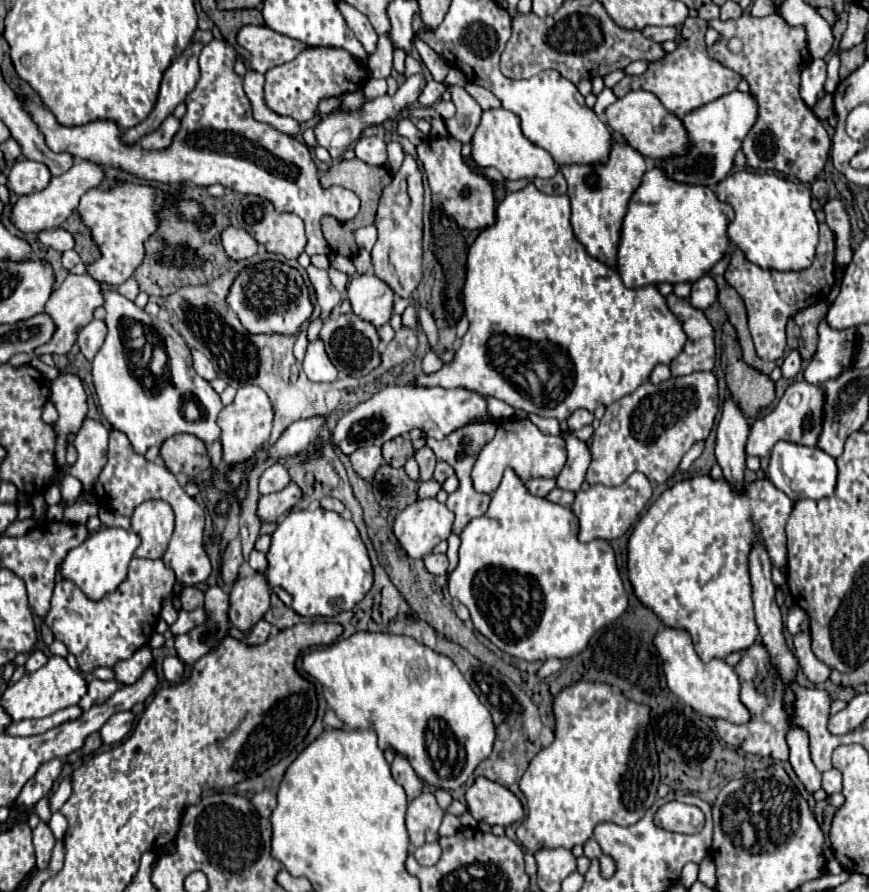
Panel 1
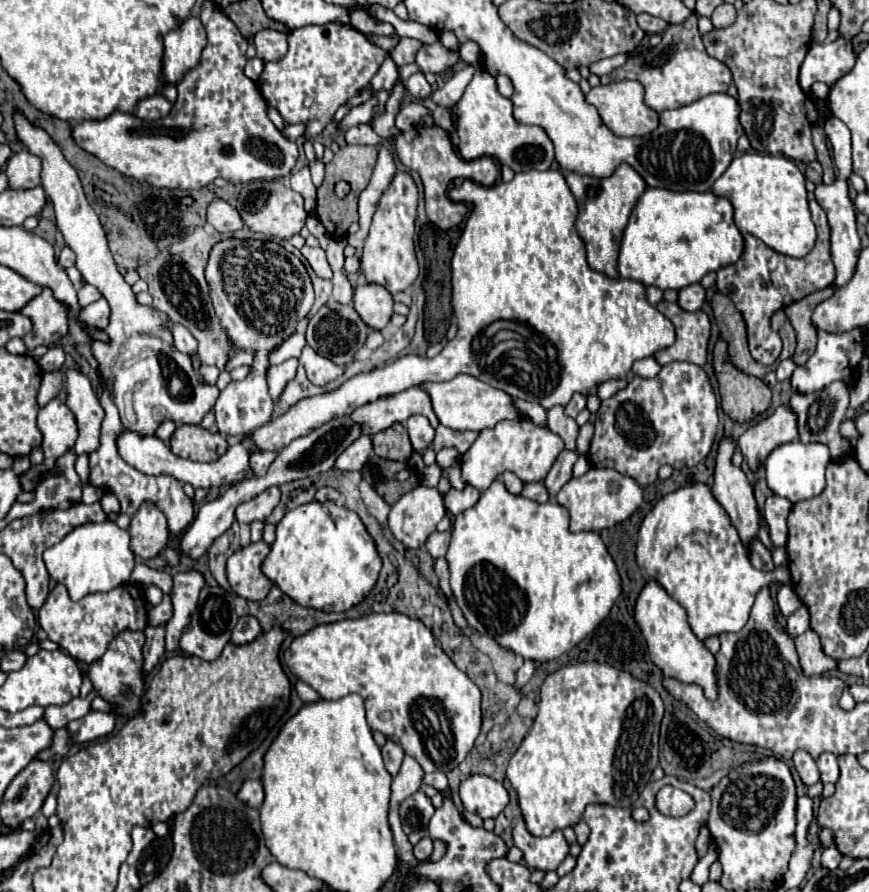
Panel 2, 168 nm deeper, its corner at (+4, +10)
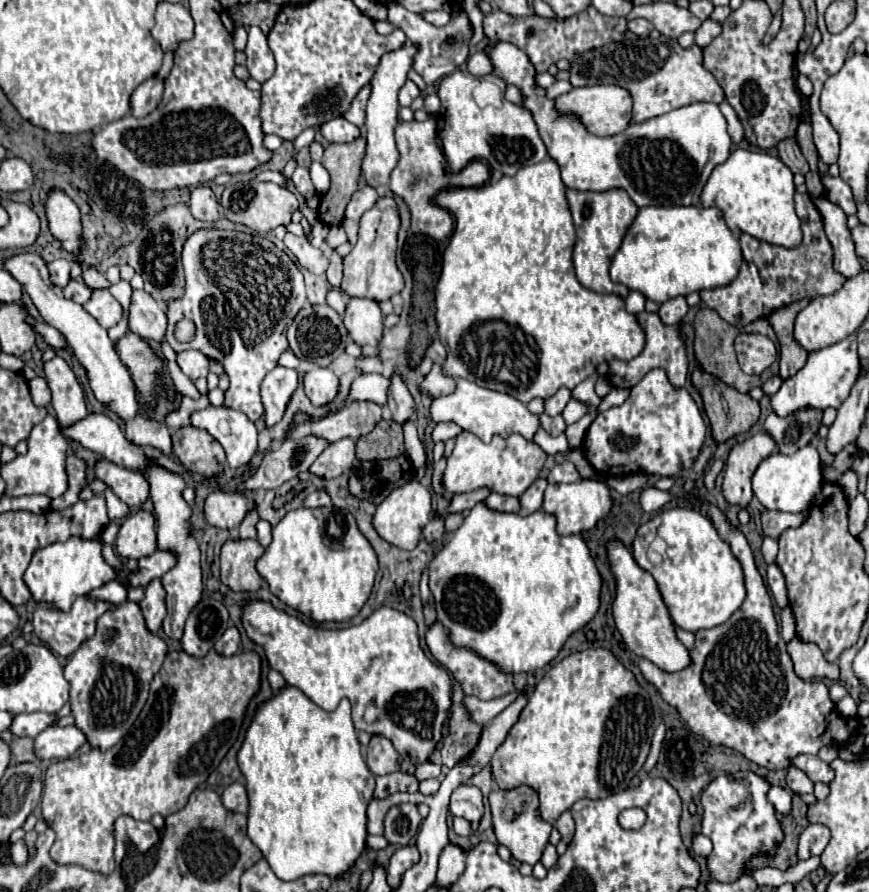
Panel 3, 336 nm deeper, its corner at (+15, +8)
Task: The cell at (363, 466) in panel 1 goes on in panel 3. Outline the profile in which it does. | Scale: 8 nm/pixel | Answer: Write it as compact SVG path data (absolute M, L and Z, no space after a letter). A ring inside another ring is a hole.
M340 439L336 443L330 443L322 451L322 455L310 465L310 473L324 479L334 479L342 473L350 473L352 463L356 459L354 449L356 447L352 439Z

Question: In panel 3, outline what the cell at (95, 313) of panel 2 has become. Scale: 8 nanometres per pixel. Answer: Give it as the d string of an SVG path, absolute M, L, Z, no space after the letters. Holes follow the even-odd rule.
M94 289L92 297L84 303L84 309L98 319L104 329L114 327L122 319L122 305L110 295L108 289Z

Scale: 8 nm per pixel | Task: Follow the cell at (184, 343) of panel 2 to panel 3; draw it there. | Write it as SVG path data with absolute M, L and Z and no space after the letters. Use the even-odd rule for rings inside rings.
M144 289L132 291L128 307L128 329L140 337L164 341L166 313Z

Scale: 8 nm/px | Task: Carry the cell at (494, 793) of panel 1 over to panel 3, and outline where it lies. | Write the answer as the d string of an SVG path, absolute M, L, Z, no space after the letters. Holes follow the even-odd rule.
M472 785L456 787L450 797L450 813L454 817L464 817L470 823L480 821L480 817L484 813L480 789L472 787Z

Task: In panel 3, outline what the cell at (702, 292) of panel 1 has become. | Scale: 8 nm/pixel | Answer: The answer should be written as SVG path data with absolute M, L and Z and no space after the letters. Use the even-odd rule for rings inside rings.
M676 297L676 299L670 299L666 303L660 305L660 319L664 325L678 325L682 321L682 317L686 315L688 311L688 305L686 305L686 299L684 297Z

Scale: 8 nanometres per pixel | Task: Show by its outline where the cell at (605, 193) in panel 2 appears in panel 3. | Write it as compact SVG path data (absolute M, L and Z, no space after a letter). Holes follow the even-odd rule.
M568 189L566 197L570 203L574 227L578 233L578 241L574 247L574 269L576 269L578 281L590 291L614 293L614 295L620 295L622 299L626 299L628 287L614 283L608 275L608 269L610 269L610 261L616 255L628 227L632 225L632 221L638 215L638 207L632 203L628 193L620 191L620 189L612 189L606 193L590 193L590 191L578 193L574 189Z

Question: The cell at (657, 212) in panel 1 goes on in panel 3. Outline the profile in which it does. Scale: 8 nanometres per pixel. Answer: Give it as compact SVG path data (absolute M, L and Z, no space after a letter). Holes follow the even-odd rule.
M644 207L630 225L618 253L612 259L610 277L614 283L626 285L630 291L640 291L646 299L664 303L678 295L686 297L694 291L716 289L730 285L742 265L742 251L738 239L728 229L724 217L716 207Z

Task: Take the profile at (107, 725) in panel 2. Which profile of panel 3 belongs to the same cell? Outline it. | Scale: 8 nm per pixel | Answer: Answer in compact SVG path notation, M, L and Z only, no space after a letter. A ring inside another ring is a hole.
M74 725L68 727L46 727L34 739L34 755L40 761L48 759L68 759L86 743L84 733Z

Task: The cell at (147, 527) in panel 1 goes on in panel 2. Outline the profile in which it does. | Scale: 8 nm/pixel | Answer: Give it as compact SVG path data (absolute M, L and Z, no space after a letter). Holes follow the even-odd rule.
M153 501L141 503L139 511L131 519L129 535L131 535L131 549L141 559L151 559L167 547L169 541L167 519L155 507Z

